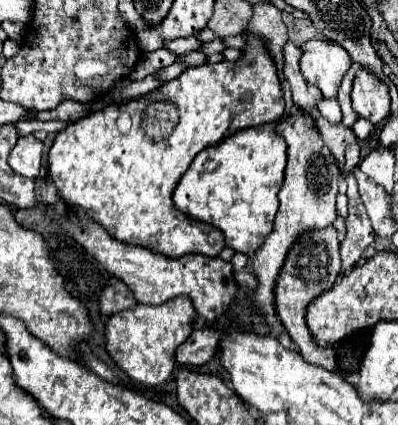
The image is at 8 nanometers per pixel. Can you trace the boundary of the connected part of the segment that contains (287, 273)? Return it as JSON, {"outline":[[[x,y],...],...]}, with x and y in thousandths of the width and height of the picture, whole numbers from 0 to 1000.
{"outline":[[[824,534],[819,544],[784,544],[779,553],[769,553],[769,562],[749,562],[749,572],[729,586],[729,600],[719,605],[719,619],[698,647],[698,666],[688,680],[698,746],[719,769],[724,788],[734,793],[734,802],[749,812],[759,840],[774,854],[794,854],[844,878],[854,878],[854,868],[839,854],[839,812],[804,816],[789,802],[769,765],[769,722],[779,718],[779,708],[799,699],[799,689],[824,685],[844,666],[849,647],[854,647],[854,572],[844,562],[844,539]]]}

